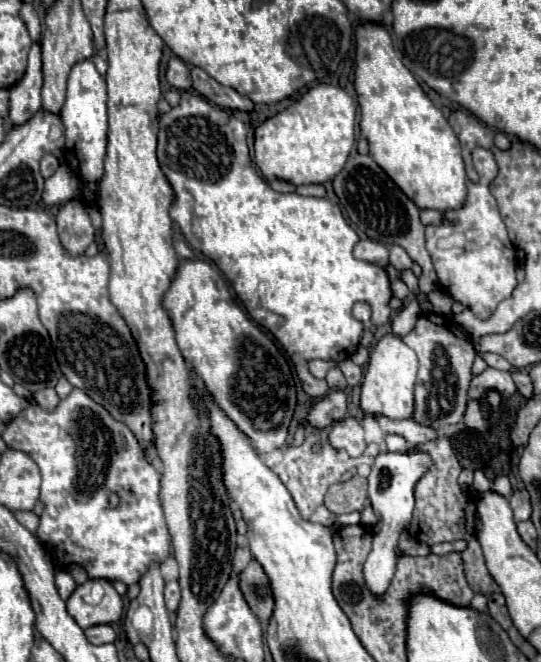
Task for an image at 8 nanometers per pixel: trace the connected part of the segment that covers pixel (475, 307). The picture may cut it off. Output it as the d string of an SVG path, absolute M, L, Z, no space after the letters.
M468 182L468 198L464 206L458 210L442 212L442 216L448 220L448 224L426 226L426 248L432 256L438 282L442 290L448 292L456 302L468 306L480 320L486 320L496 310L498 302L508 298L516 286L516 248L508 238L496 200L490 194L488 186L480 182Z

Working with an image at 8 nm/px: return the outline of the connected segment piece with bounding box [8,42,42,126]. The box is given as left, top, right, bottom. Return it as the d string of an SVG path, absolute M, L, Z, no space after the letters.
M34 42L28 54L28 70L24 78L10 88L10 116L8 120L16 126L26 122L32 114L42 108L42 56L40 44Z

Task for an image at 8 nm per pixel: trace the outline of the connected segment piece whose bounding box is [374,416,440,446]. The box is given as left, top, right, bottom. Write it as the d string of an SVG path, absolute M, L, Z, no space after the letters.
M374 416L374 420L378 422L378 426L382 428L384 434L398 434L410 446L420 444L420 442L428 442L428 440L440 436L436 430L432 430L428 426L420 426L412 420L388 420L388 416Z

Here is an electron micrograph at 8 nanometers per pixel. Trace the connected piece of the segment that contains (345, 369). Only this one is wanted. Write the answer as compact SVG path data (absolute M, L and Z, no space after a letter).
M344 360L340 362L340 370L346 376L348 386L358 386L362 382L362 368L356 366L352 360Z

